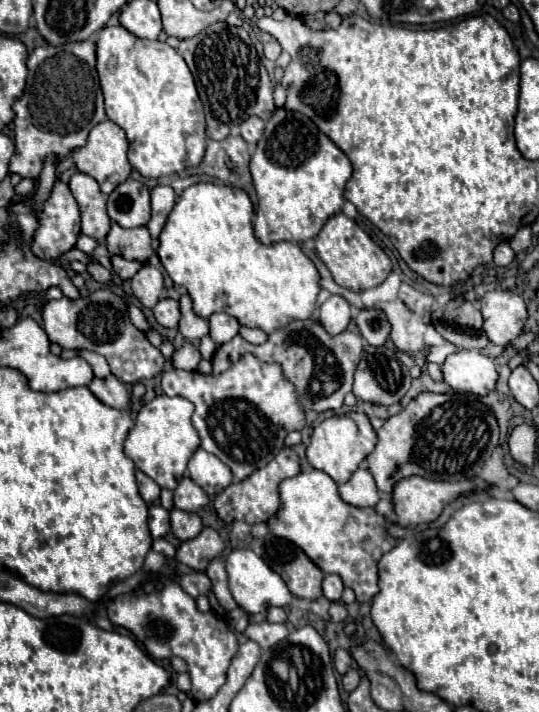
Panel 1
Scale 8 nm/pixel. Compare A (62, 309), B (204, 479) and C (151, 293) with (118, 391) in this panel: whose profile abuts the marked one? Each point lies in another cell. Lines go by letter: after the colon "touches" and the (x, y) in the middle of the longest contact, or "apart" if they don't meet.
A: touches (119, 379)
B: apart
C: apart

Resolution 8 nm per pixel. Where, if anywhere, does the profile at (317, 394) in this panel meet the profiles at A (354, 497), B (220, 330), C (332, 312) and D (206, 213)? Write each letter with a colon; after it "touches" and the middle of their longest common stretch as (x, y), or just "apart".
A: apart
B: touches (228, 340)
C: touches (326, 330)
D: touches (291, 322)

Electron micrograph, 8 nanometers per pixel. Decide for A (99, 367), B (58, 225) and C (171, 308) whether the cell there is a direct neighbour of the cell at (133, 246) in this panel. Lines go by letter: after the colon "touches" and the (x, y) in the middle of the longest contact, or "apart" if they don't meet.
A: apart
B: apart
C: apart

